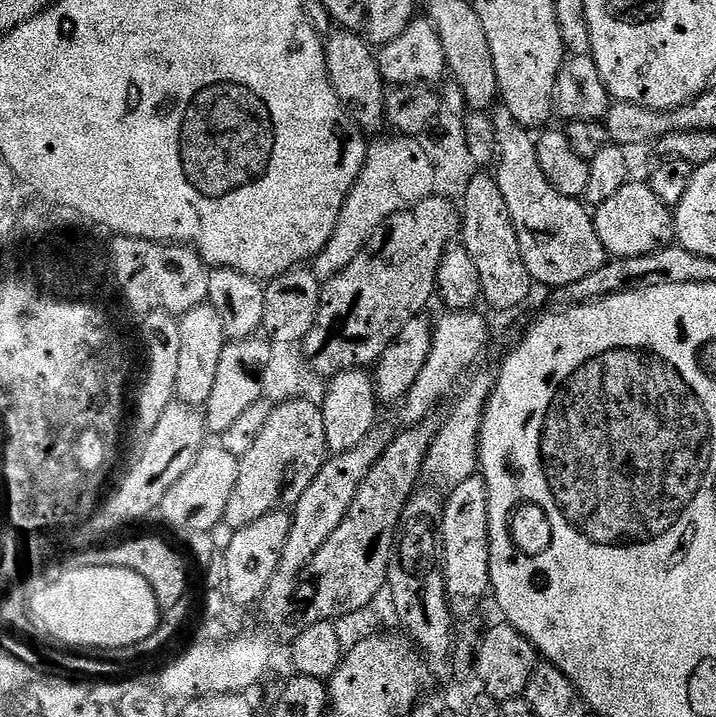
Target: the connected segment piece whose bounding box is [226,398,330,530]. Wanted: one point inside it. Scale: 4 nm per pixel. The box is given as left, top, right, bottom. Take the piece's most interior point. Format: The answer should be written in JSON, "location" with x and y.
{"location":[289,453]}

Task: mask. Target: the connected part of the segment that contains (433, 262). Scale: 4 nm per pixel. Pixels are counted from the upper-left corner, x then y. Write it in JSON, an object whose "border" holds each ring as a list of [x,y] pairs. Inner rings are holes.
{"border":[[[426,199],[394,217],[387,247],[373,251],[369,260],[357,259],[329,283],[332,285],[327,285],[326,308],[336,315],[336,333],[325,342],[324,349],[320,352],[320,368],[328,378],[368,368],[370,364],[377,365],[396,343],[406,325],[419,317],[417,315],[431,302],[432,295],[437,295],[441,265],[446,259],[448,243],[461,231],[462,216],[457,205],[455,208],[448,200],[436,199]]]}

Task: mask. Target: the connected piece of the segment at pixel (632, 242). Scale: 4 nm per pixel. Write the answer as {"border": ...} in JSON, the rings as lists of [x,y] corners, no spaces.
{"border":[[[625,183],[611,200],[599,205],[594,219],[600,240],[607,255],[612,258],[629,260],[635,256],[651,256],[661,248],[671,245],[674,240],[673,213],[669,205],[656,197],[654,190],[647,183]]]}

